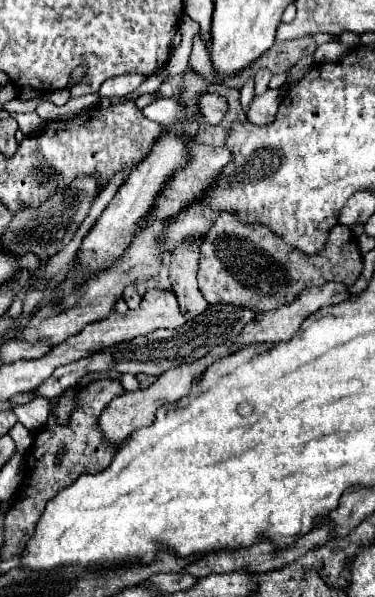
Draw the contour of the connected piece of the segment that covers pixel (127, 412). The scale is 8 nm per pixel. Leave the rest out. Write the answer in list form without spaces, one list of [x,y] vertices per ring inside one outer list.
[[[202,357],[202,359],[196,359],[194,363],[188,363],[188,365],[180,365],[180,367],[174,367],[170,371],[166,371],[162,377],[156,379],[156,383],[152,383],[148,389],[144,391],[134,391],[134,393],[124,393],[124,395],[118,395],[114,397],[106,407],[104,411],[100,413],[98,417],[98,427],[104,435],[104,441],[108,445],[120,445],[130,433],[142,429],[142,427],[150,427],[150,423],[154,423],[154,415],[156,415],[156,409],[162,407],[164,403],[174,403],[178,401],[180,397],[188,395],[190,393],[190,385],[192,381],[202,373],[206,371],[208,367],[208,359]]]

